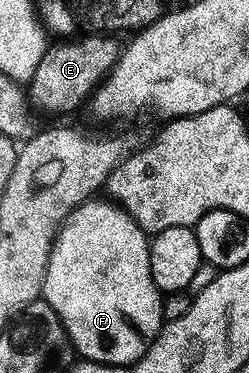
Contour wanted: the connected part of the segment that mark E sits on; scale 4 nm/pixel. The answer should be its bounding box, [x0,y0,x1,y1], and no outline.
[26,32,122,114]

